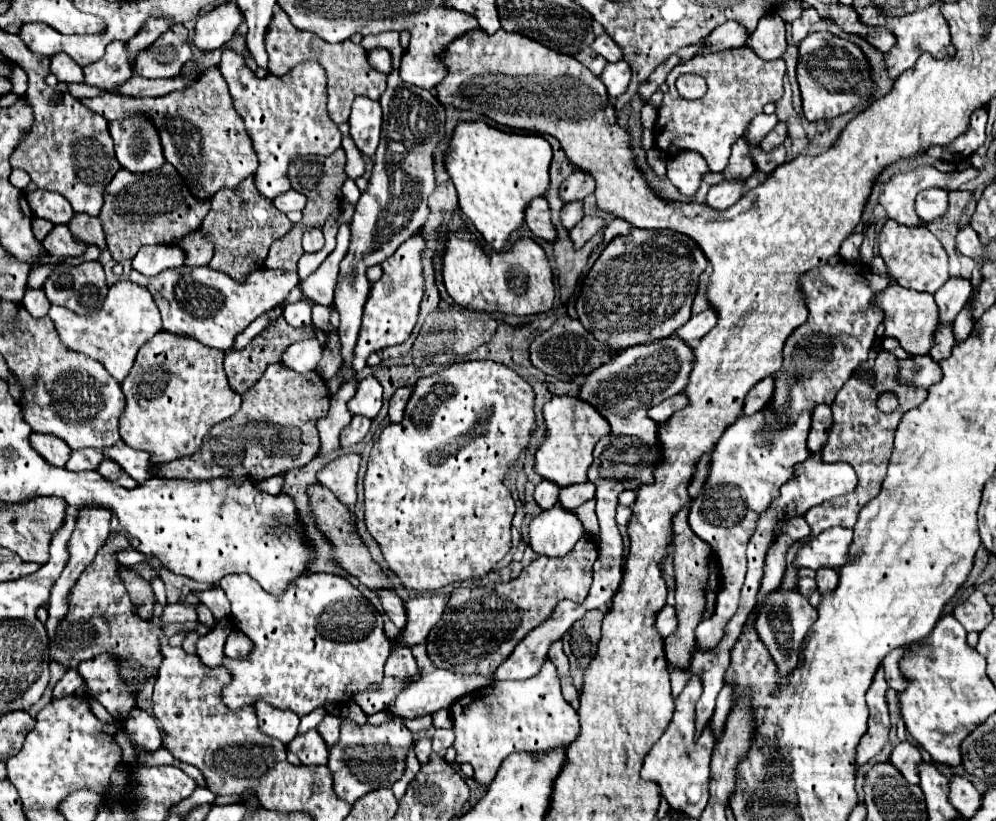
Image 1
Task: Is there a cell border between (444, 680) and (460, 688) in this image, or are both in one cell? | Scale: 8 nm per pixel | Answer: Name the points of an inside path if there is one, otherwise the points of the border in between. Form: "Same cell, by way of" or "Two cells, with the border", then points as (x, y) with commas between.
Same cell, by way of (452, 686)

